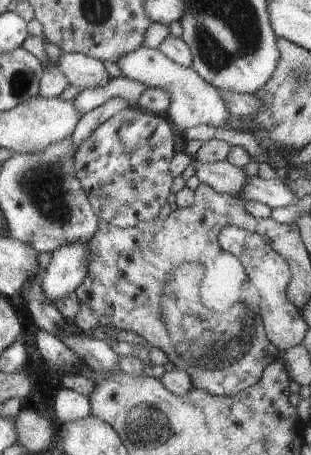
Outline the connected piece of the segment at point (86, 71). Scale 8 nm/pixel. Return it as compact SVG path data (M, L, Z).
M62 51L57 60L48 58L48 62L57 67L66 76L69 84L76 88L106 86L112 78L100 59L82 53Z

